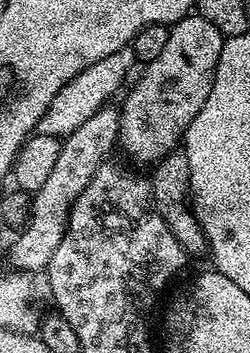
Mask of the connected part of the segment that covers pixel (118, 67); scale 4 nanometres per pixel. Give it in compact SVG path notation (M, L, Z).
M129 46L110 54L110 58L102 58L102 62L94 62L94 66L86 66L86 70L79 72L70 82L66 82L66 86L62 86L62 90L58 90L54 102L50 102L46 114L42 114L36 132L41 136L63 138L78 130L78 126L82 126L88 118L98 114L98 110L111 101L108 99L120 87L125 87L124 79L133 75L132 67L137 67L137 64L134 50Z

